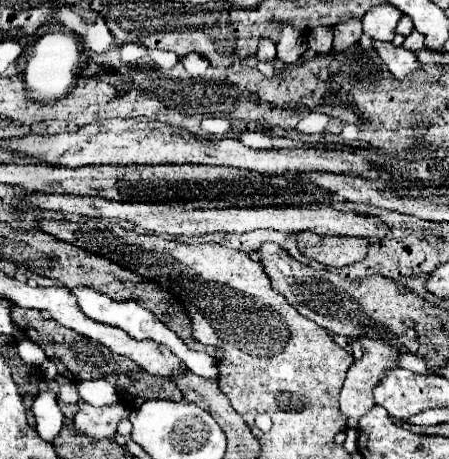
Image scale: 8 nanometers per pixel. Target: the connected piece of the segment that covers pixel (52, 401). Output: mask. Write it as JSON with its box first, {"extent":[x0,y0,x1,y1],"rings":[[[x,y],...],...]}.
{"extent":[32,379,64,441],"rings":[[[52,379],[38,381],[38,395],[32,403],[32,413],[36,417],[36,431],[44,441],[52,441],[64,425],[64,415],[58,407],[58,383]]]}

